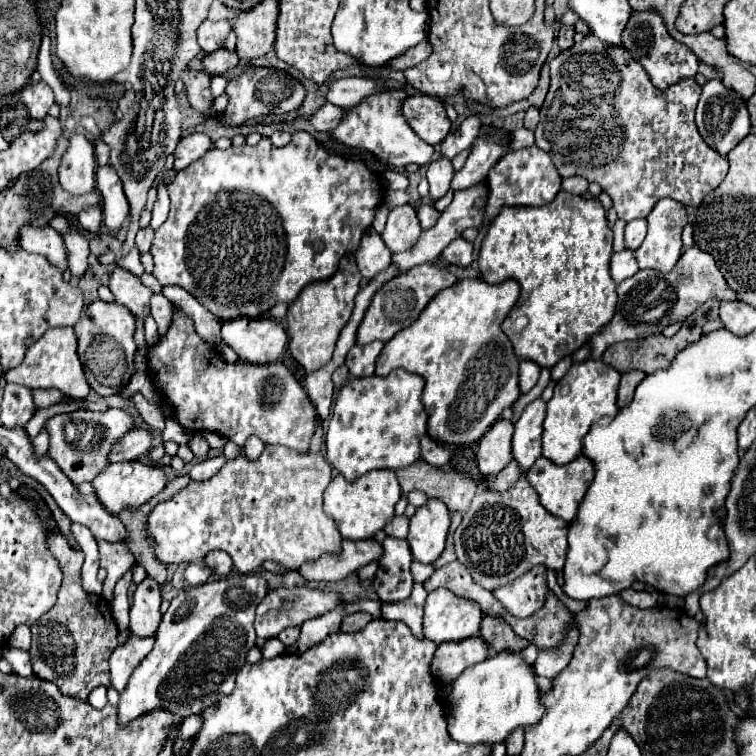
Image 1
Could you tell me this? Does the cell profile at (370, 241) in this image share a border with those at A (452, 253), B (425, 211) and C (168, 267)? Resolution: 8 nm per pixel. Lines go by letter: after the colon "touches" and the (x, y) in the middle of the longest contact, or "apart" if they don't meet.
A: apart
B: apart
C: touches (360, 239)

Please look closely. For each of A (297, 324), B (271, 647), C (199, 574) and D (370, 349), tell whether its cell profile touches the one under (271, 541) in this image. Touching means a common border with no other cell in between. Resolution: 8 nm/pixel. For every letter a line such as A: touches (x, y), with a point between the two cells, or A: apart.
A: apart
B: apart
C: touches (195, 561)
D: apart

